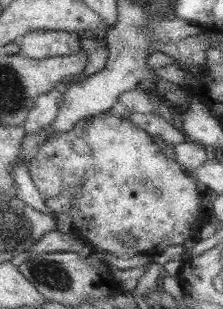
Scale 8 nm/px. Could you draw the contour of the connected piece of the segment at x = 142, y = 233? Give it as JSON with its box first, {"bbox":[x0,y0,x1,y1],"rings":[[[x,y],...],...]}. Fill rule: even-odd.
{"bbox":[28,112,202,258],"rings":[[[106,112],[87,121],[79,121],[68,132],[59,132],[46,138],[41,148],[29,160],[28,172],[33,185],[43,200],[63,189],[75,191],[71,208],[67,210],[73,236],[85,240],[95,249],[111,253],[114,257],[131,258],[149,254],[151,250],[163,251],[167,246],[183,244],[197,226],[197,214],[202,193],[196,191],[191,181],[174,159],[166,158],[162,149],[151,141],[143,129],[134,126],[127,118],[110,116]],[[129,234],[135,238],[132,248],[126,248],[117,237]]]}

